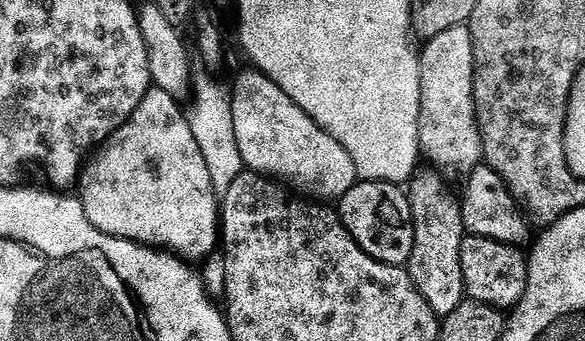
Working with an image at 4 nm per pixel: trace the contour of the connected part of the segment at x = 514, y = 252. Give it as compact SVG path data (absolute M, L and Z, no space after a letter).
M464 236L461 243L461 271L466 296L473 301L511 311L518 306L527 286L528 254L522 248L497 243L484 237Z

